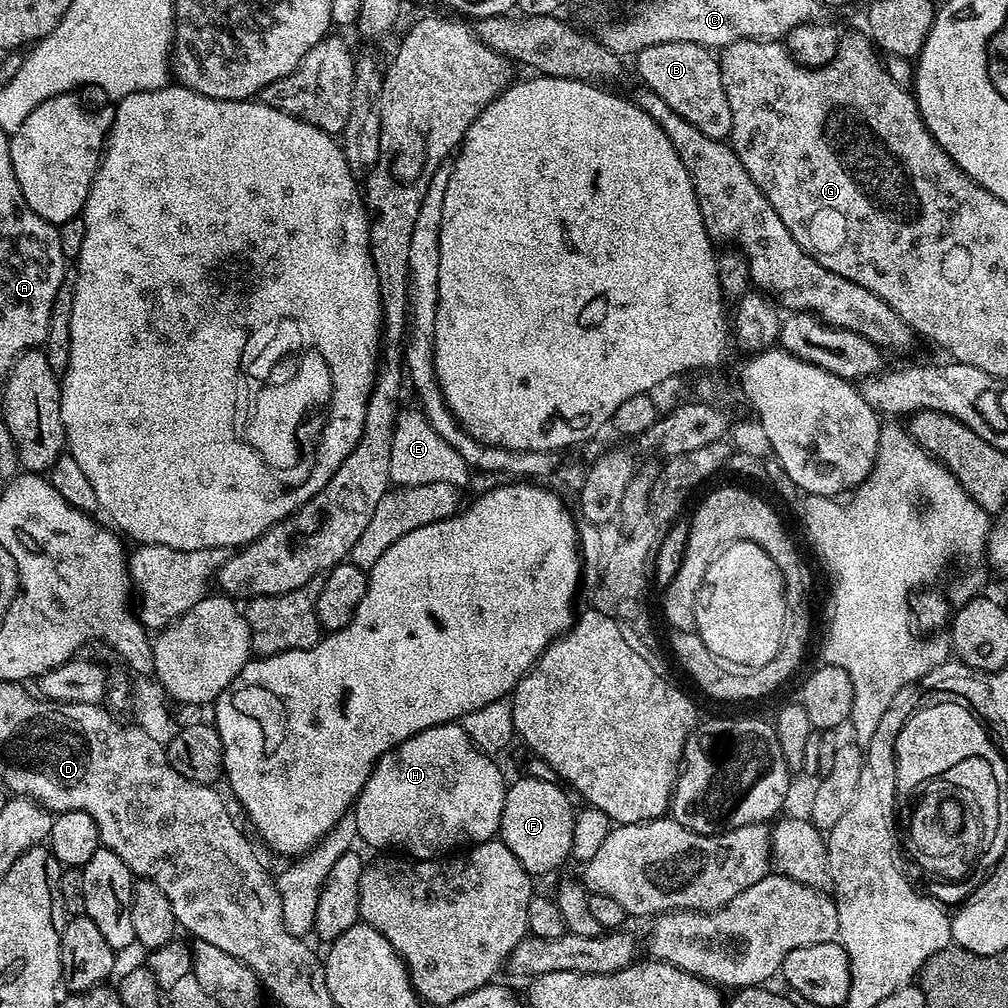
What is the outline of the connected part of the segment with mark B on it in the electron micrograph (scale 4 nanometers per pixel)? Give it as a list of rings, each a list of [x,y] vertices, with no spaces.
[[[662,42],[636,53],[634,63],[644,79],[643,87],[658,94],[674,114],[682,114],[690,126],[698,126],[710,138],[727,141],[731,137],[730,102],[726,102],[726,90],[722,90],[720,61],[709,49],[694,42]]]

